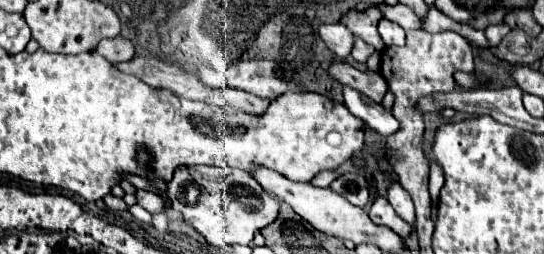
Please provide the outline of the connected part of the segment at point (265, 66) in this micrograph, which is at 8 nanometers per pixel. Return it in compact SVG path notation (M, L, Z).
M267 59L241 61L237 65L231 65L231 69L223 75L223 85L267 99L275 99L287 91L285 81L275 75L275 63Z

